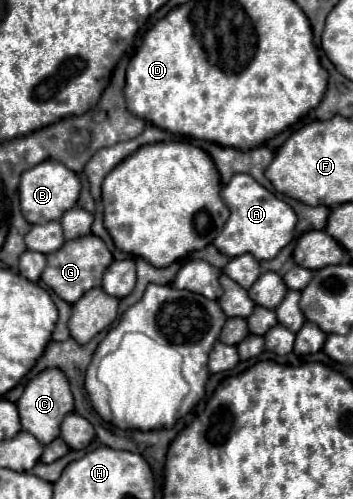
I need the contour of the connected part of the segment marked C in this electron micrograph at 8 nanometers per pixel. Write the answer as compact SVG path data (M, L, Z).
M45 369L35 379L31 379L25 387L25 393L17 401L21 427L23 431L31 433L41 445L51 443L55 437L59 437L59 425L67 413L73 411L73 395L67 383L67 377L59 369Z

